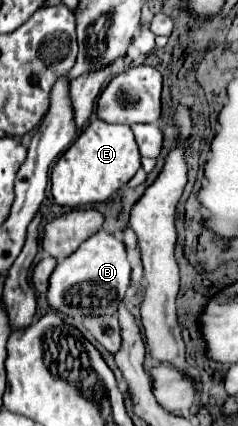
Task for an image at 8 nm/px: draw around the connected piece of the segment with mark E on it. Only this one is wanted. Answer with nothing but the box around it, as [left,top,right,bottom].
[51,120,141,206]

